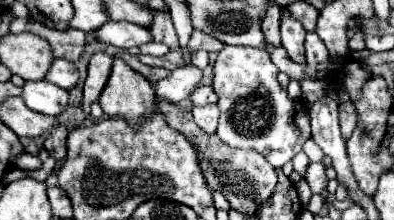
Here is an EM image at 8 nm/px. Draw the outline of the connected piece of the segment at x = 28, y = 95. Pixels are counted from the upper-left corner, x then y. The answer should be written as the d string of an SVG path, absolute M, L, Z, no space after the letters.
M26 81L22 87L22 99L32 111L56 117L68 105L68 91L58 89L50 81Z

